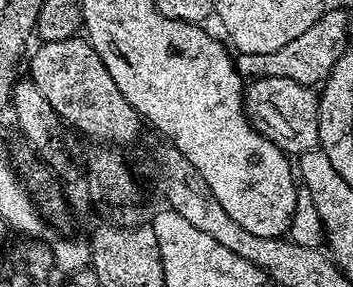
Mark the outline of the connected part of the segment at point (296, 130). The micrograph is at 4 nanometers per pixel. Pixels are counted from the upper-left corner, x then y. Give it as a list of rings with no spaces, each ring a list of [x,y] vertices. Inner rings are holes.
[[[286,77],[251,80],[244,91],[244,109],[263,134],[287,154],[299,155],[315,150],[319,141],[319,94],[309,85]]]

